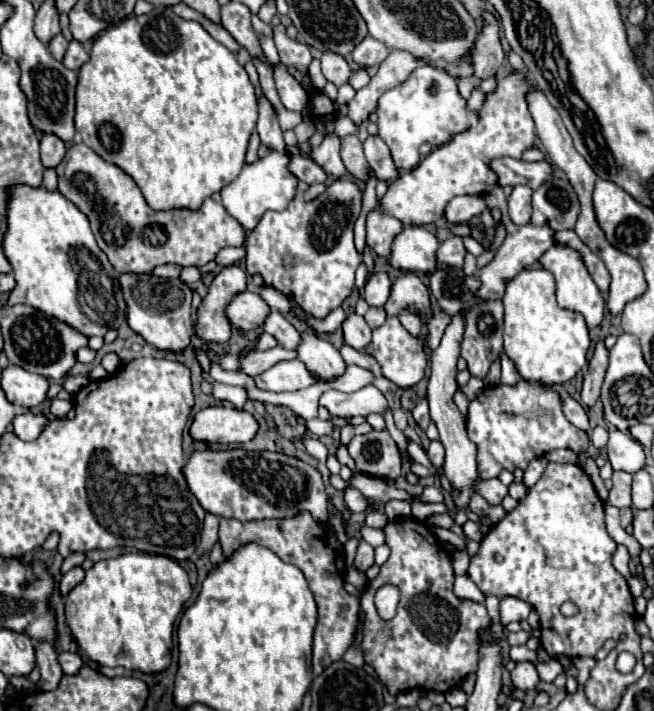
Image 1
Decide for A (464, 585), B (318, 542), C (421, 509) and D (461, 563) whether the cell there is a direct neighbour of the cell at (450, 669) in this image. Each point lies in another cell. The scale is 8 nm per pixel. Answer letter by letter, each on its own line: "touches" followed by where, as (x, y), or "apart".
A: touches (462, 597)
B: touches (360, 612)
C: touches (418, 520)
D: touches (452, 565)

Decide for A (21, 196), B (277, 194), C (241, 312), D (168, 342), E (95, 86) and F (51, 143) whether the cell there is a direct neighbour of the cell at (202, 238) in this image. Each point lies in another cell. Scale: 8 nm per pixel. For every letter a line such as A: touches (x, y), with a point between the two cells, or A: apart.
A: touches (90, 228)
B: touches (233, 216)
C: apart
D: touches (134, 274)
E: touches (137, 184)
F: touches (63, 157)

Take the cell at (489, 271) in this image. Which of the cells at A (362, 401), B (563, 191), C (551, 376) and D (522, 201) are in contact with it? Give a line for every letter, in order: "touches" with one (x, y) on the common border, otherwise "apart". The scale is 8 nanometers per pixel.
A: apart
B: touches (543, 225)
C: touches (514, 278)
D: touches (509, 216)

